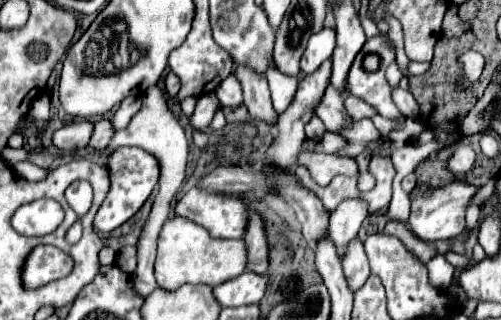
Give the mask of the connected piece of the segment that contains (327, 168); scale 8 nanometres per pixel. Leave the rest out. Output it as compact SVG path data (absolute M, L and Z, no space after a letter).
M302 153L298 157L298 163L310 169L310 175L314 175L314 181L318 185L328 185L334 175L354 176L358 173L354 159L340 159L324 153Z

